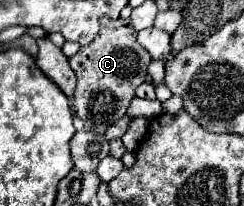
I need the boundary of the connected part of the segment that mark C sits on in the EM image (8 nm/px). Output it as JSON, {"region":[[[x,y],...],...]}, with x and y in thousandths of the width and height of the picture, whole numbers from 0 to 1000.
{"region":[[[406,92],[414,141],[381,209],[332,228],[291,286],[291,335],[316,364],[316,422],[299,451],[291,529],[307,549],[307,587],[324,626],[398,636],[398,655],[430,655],[439,626],[480,597],[537,481],[553,471],[553,432],[594,403],[602,325],[619,306],[611,257],[561,209],[561,150],[545,141],[529,92]]]}

